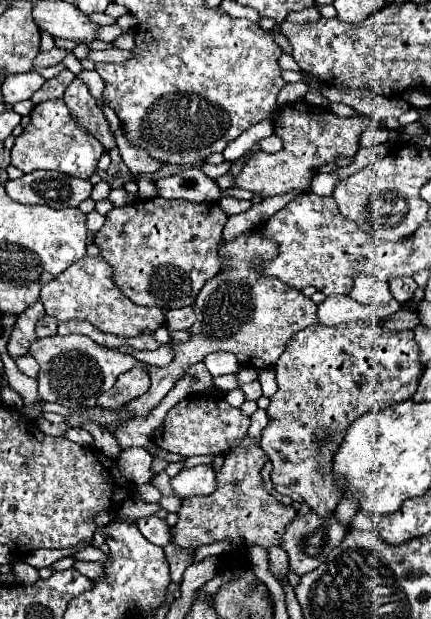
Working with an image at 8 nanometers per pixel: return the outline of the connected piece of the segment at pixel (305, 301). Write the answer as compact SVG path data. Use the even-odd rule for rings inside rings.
M242 233L234 241L220 245L220 255L222 255L222 271L214 279L210 279L202 287L200 295L196 297L194 311L198 321L190 327L192 339L186 343L174 341L174 351L176 351L174 361L166 367L150 369L150 379L152 379L150 389L142 397L122 405L120 409L92 407L86 409L84 413L70 415L66 417L66 423L70 427L82 427L84 421L94 421L114 433L120 425L126 425L126 421L134 417L146 417L174 387L174 381L182 377L186 365L194 365L194 361L202 361L212 351L236 353L242 367L250 367L250 369L272 367L276 365L278 357L284 353L286 343L292 339L292 335L318 321L316 305L312 303L312 299L304 297L296 289L290 289L288 285L284 285L274 277L260 275L260 271L254 269L254 259L268 259L278 255L278 245L274 245L274 241L266 241L264 237L258 237L258 233Z

